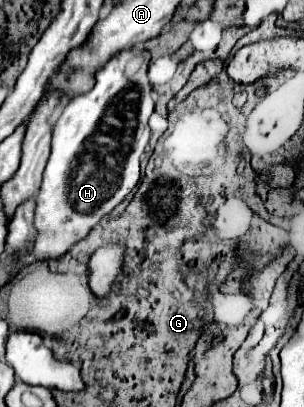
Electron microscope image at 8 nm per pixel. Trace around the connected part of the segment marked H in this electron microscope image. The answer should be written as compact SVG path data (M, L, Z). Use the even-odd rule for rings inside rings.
M122 49L114 57L110 57L100 69L94 73L94 87L88 93L72 95L52 133L52 153L48 165L44 169L44 181L40 193L36 195L36 229L40 237L36 241L32 259L58 259L64 255L76 241L80 241L102 215L110 213L138 183L140 179L140 165L138 159L148 145L150 129L148 117L154 113L154 99L152 87L146 77L150 53L146 49Z

